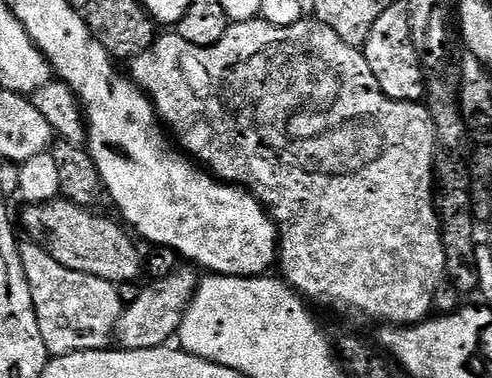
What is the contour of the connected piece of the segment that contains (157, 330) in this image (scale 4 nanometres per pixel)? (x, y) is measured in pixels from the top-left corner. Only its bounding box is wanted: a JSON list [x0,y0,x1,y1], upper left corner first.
[114,264,201,350]

